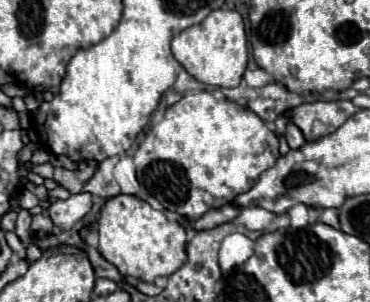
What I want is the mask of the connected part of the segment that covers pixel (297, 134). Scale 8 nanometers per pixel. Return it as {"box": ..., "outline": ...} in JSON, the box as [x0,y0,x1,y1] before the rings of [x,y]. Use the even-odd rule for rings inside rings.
{"box":[285,123,303,149],"outline":[[[287,123],[285,139],[287,139],[287,143],[289,143],[291,149],[299,149],[303,145],[303,135],[301,135],[301,131],[293,123]]]}

